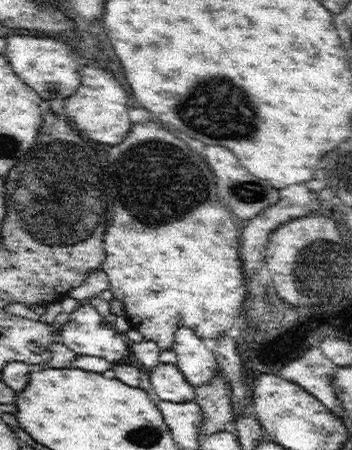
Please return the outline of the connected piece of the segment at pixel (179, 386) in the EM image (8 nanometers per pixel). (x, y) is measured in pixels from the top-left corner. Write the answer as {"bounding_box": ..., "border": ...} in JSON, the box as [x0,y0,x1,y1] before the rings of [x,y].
{"bounding_box":[148,362,195,403],"border":[[[159,362],[148,375],[161,400],[186,403],[195,399],[195,387],[186,381],[176,364]]]}

